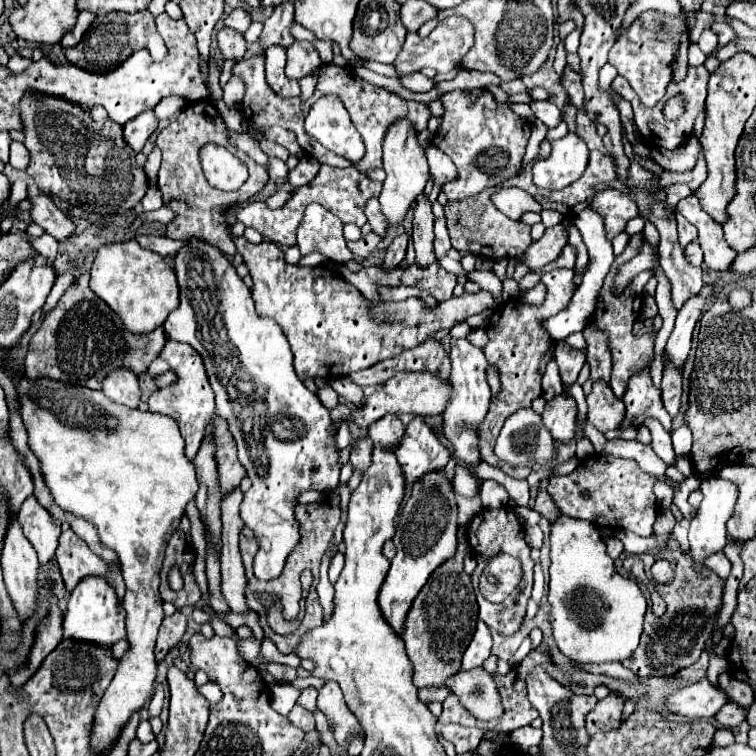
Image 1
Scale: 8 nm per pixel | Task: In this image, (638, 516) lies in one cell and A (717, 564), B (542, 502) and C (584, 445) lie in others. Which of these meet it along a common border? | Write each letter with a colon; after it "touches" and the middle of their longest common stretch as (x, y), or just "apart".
A: apart
B: touches (552, 497)
C: touches (588, 456)

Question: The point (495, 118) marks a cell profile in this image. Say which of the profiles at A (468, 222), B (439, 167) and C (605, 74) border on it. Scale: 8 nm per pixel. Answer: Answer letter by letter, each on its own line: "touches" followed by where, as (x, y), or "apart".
A: touches (469, 196)
B: touches (452, 162)
C: apart

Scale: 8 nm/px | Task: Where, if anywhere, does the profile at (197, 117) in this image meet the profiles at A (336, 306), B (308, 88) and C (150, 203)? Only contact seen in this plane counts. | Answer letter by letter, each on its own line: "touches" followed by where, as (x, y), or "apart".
A: touches (234, 244)
B: apart
C: touches (161, 194)

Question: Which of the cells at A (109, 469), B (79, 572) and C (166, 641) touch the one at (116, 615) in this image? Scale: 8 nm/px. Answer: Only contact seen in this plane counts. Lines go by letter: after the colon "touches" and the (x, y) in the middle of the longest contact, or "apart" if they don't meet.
A: touches (124, 619)
B: touches (105, 583)
C: apart

